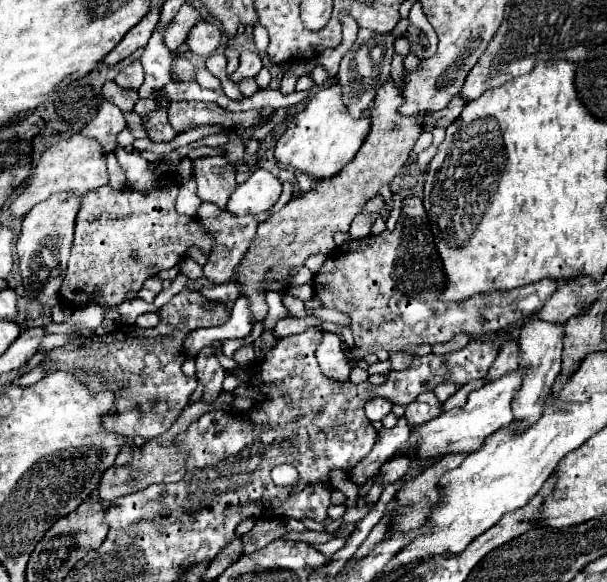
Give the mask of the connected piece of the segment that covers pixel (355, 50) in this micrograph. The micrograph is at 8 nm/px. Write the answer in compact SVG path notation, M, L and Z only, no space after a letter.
M360 29L356 43L344 55L336 83L342 87L342 101L354 119L362 117L362 113L370 109L378 89L386 81L390 81L390 63L392 63L392 55L394 55L394 41L396 41L396 37L392 33L374 33L374 31Z

